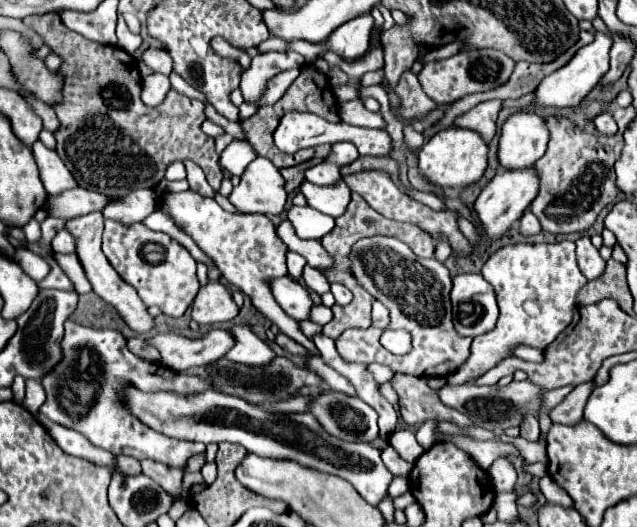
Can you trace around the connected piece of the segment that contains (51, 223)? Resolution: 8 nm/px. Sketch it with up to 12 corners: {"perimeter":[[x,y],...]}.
{"perimeter":[[47,217],[41,223],[43,233],[39,245],[29,249],[37,255],[45,255],[53,237],[67,223],[63,219]]}

